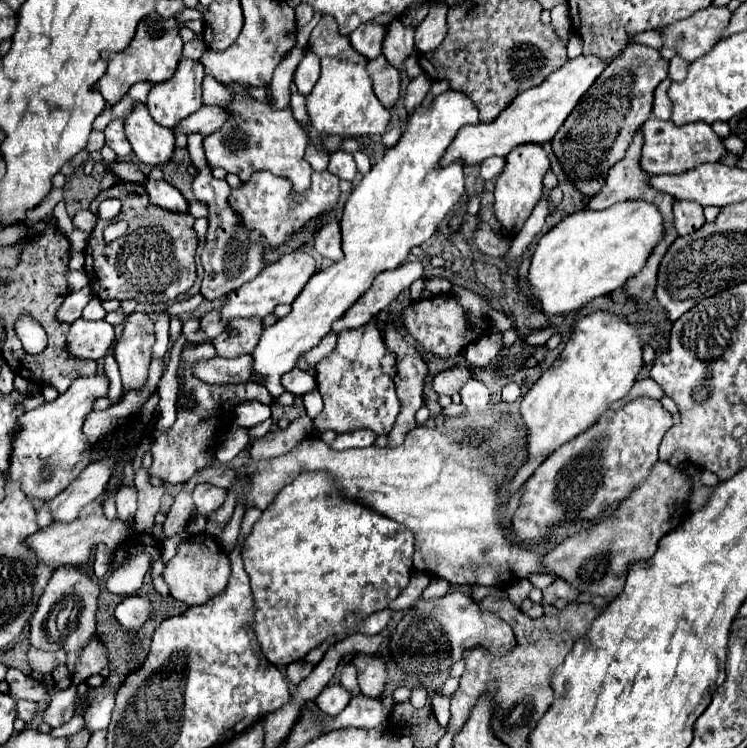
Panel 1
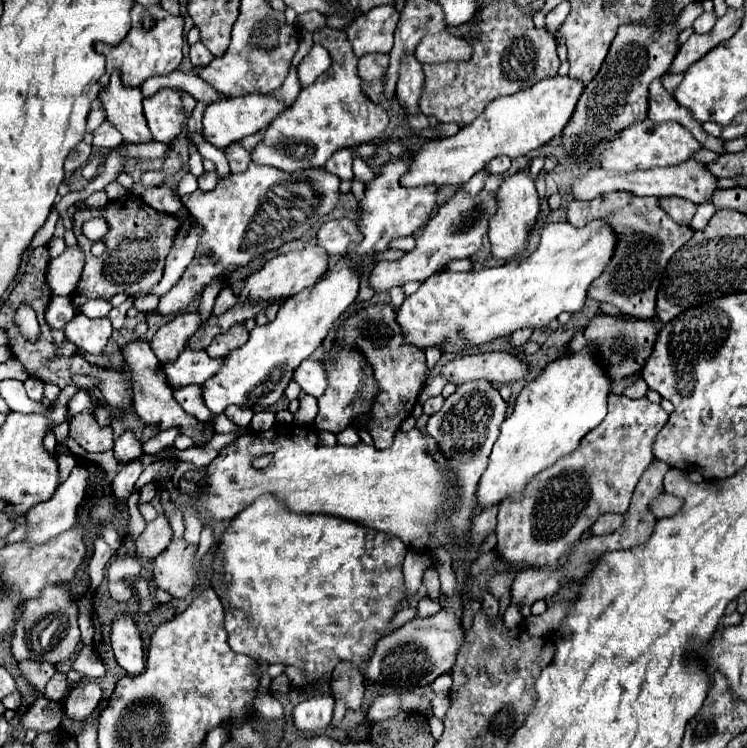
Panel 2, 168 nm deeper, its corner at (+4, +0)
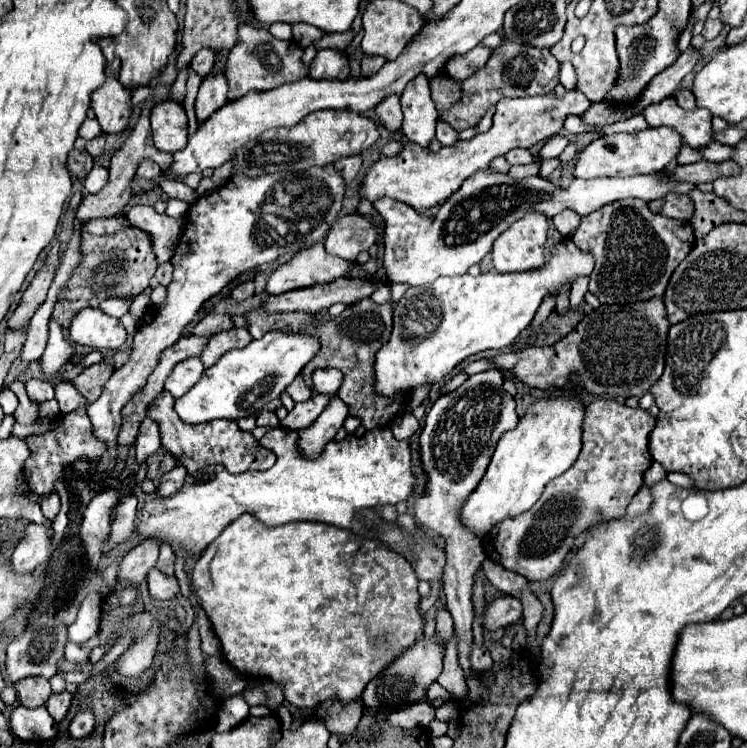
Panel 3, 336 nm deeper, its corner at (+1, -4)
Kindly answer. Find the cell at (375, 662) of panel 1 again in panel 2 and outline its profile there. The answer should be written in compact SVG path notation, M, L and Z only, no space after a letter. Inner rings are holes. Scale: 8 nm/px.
M340 662L332 672L332 696L342 698L348 708L358 710L364 700L364 676L352 662Z

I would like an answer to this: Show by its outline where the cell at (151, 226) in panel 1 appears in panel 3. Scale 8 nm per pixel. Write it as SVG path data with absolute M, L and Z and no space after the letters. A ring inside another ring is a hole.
M133 226L111 236L93 236L93 234L83 232L81 254L83 254L83 260L73 270L71 280L63 288L63 294L59 294L55 310L51 314L51 318L59 322L65 332L75 312L79 312L81 308L89 308L89 306L95 308L107 298L127 298L127 296L141 294L149 286L157 270L157 260L151 248L149 234Z

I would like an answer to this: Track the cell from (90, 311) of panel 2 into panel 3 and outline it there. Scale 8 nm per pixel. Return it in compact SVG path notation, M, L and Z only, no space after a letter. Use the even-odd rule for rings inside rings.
M107 300L107 304L101 306L103 312L109 312L109 316L115 316L115 318L121 318L123 314L127 314L129 308L131 308L129 300Z

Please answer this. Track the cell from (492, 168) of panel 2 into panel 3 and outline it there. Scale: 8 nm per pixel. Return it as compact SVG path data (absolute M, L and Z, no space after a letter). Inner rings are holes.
M515 148L515 150L507 152L505 158L507 158L507 162L509 162L511 166L515 166L515 164L531 164L531 162L533 162L531 152L529 152L529 150L523 150L523 148Z

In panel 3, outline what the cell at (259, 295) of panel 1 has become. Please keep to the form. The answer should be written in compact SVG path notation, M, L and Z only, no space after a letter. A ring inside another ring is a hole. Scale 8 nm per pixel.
M313 244L299 250L289 262L281 264L267 280L269 294L283 294L295 288L333 282L347 274L353 262L325 252L323 244Z

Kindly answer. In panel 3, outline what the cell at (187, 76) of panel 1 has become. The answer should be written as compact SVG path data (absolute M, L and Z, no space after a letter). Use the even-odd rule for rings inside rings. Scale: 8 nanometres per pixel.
M165 100L151 110L153 144L161 152L179 152L187 146L187 114L181 104Z

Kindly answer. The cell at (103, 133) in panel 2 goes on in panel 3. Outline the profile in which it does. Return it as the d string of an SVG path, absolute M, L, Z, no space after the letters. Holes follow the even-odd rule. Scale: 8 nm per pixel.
M97 136L97 138L89 140L87 146L85 146L85 150L87 150L93 158L99 158L99 156L103 154L103 148L105 148L105 136Z

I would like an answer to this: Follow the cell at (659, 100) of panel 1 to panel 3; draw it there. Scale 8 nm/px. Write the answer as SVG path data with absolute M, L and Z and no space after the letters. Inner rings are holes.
M665 98L647 106L641 114L651 126L669 126L677 130L683 142L691 148L703 148L703 144L711 142L711 112L707 112L707 108L689 112L679 108L675 98Z

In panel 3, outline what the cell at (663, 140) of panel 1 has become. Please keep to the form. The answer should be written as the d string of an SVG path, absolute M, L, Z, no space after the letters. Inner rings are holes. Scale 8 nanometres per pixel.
M647 128L631 134L611 134L595 138L587 148L583 148L575 160L573 176L591 180L605 176L637 176L637 174L653 174L663 170L671 160L677 158L681 148L681 136L671 128Z

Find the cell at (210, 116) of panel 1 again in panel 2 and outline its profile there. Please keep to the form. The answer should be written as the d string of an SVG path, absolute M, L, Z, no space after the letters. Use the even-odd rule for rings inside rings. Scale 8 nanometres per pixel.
M246 94L246 96L240 96L240 98L214 102L214 104L208 104L206 110L204 110L202 136L210 144L214 144L218 148L224 148L234 140L242 140L244 136L256 134L260 128L268 126L282 110L286 110L286 104L282 104L282 102L274 100L274 98L268 98L264 94Z

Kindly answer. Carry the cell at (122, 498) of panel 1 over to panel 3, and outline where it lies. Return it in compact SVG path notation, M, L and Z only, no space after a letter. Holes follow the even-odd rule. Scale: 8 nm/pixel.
M145 416L143 422L141 422L141 428L139 428L139 436L135 440L135 450L137 450L137 462L145 462L147 456L151 456L159 446L159 424Z

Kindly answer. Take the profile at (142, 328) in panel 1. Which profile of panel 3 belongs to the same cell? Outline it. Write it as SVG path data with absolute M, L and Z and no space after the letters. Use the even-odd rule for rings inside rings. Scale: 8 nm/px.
M161 392L157 396L159 404L151 402L149 412L155 416L155 422L161 426L161 446L167 454L171 454L179 464L187 466L189 472L197 472L209 464L221 464L231 474L247 472L247 470L269 470L275 464L275 454L259 444L251 432L243 432L237 422L229 420L213 420L211 424L183 424L177 412L173 410L173 396L169 392Z

